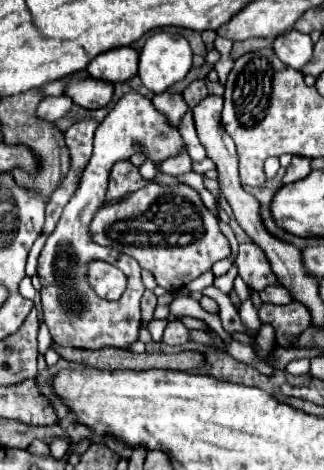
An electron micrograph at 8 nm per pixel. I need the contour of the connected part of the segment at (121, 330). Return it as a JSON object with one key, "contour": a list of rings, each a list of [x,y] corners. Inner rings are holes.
{"contour":[[[136,92],[124,94],[98,126],[94,136],[94,154],[82,174],[80,186],[70,198],[70,202],[64,206],[58,226],[46,240],[42,254],[38,258],[44,322],[56,344],[84,348],[84,350],[100,350],[106,346],[128,350],[134,342],[138,342],[140,298],[144,294],[144,286],[140,280],[142,268],[132,256],[94,244],[92,238],[88,238],[88,226],[96,210],[104,204],[108,176],[116,162],[128,160],[134,152],[146,154],[152,162],[162,162],[170,156],[176,156],[180,150],[184,150],[180,132],[170,128],[164,114],[160,114],[148,98]],[[94,260],[104,260],[126,274],[128,278],[126,292],[116,302],[98,298],[96,292],[90,288],[86,276],[88,276],[88,264]]]}

